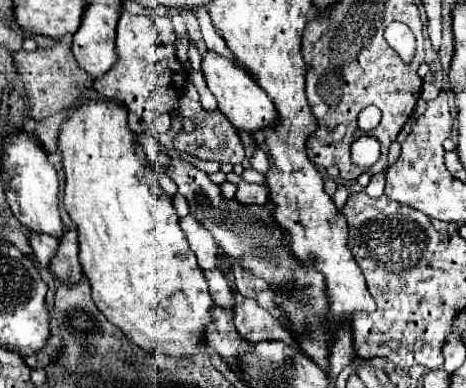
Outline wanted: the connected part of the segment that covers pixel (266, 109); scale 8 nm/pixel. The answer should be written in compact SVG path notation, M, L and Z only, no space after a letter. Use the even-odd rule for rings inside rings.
M205 51L201 57L201 71L205 75L207 87L219 101L219 111L233 123L235 129L241 129L245 133L255 133L257 129L273 125L277 121L277 111L273 107L273 101L253 81L253 77L249 77L245 69L239 67L233 59L217 55L215 51Z

